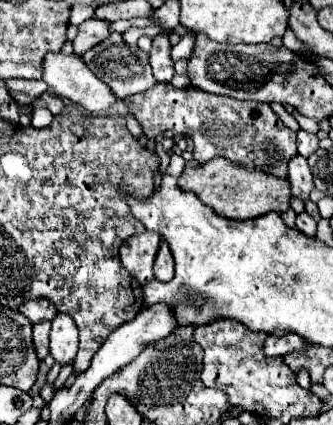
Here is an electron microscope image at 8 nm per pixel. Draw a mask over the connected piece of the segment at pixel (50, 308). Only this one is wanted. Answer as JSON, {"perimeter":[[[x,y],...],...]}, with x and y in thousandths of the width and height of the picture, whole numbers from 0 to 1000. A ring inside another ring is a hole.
{"perimeter":[[[114,701],[114,706],[78,706],[54,729],[66,729],[66,739],[96,758],[126,758],[126,753],[156,753],[168,739],[168,720],[138,706],[138,701]]]}

